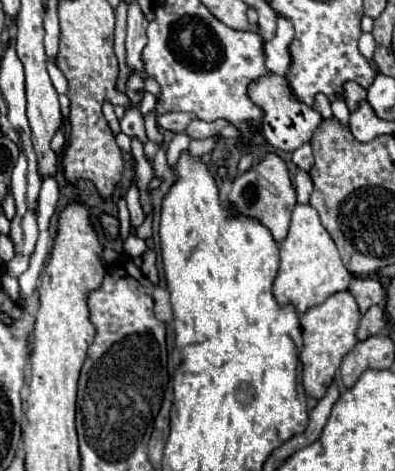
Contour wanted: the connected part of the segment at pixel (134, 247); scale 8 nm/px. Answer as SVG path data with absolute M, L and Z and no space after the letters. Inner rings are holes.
M130 235L130 237L126 239L126 243L124 243L124 251L128 251L132 257L144 255L146 249L148 249L146 243L144 243L140 237L136 237L136 235Z

